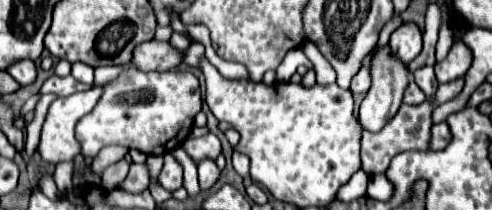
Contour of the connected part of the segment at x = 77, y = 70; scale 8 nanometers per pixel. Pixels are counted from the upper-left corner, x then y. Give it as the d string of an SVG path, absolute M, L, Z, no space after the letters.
M74 63L72 65L72 77L76 77L76 81L82 81L82 83L88 83L92 85L92 79L94 79L94 69L88 67L88 65L82 65L82 63Z

